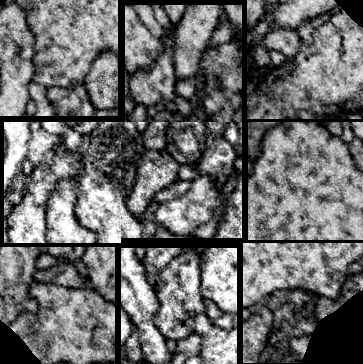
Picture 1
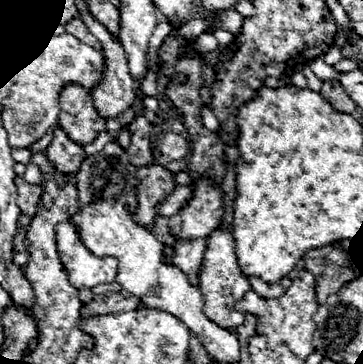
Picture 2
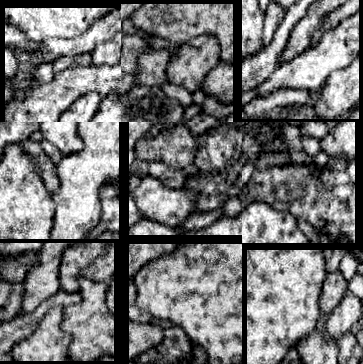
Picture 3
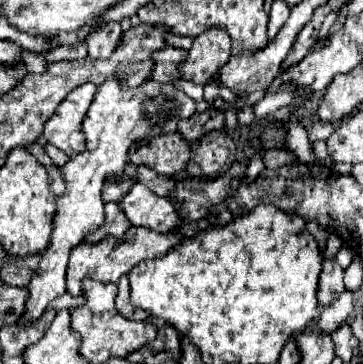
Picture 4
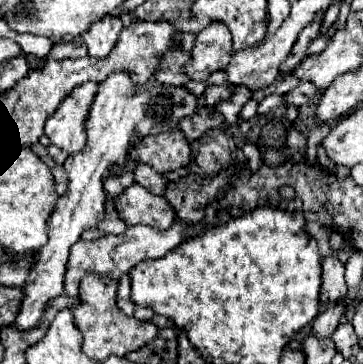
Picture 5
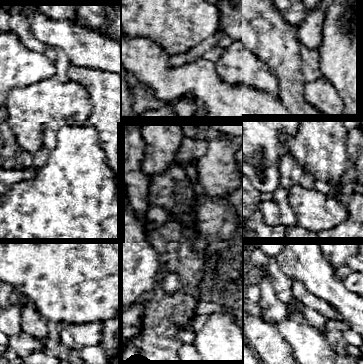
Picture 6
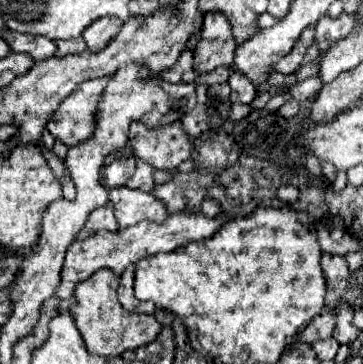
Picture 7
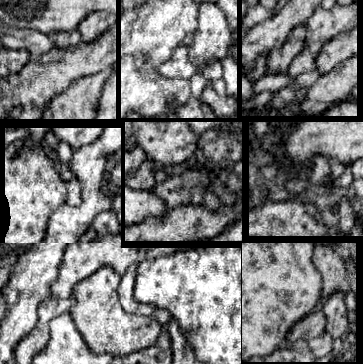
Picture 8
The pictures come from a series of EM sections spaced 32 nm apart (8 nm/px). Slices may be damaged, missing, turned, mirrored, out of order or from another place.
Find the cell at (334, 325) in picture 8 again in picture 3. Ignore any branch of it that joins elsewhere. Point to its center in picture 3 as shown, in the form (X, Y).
(351, 353)

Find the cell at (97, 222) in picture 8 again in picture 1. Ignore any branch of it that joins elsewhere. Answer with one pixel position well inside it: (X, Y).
(160, 254)

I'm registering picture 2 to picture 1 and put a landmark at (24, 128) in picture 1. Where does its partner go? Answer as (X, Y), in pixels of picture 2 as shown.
(11, 188)

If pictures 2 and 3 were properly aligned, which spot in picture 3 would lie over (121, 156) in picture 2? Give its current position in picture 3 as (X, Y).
(170, 119)

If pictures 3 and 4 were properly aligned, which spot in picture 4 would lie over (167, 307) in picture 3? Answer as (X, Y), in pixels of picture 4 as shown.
(159, 306)

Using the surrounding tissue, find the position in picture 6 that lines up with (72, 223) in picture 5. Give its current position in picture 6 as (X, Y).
(142, 66)

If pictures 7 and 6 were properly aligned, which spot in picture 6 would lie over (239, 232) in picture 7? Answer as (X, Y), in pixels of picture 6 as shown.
(134, 242)

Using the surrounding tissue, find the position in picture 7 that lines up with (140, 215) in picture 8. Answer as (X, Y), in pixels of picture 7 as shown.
(136, 217)

